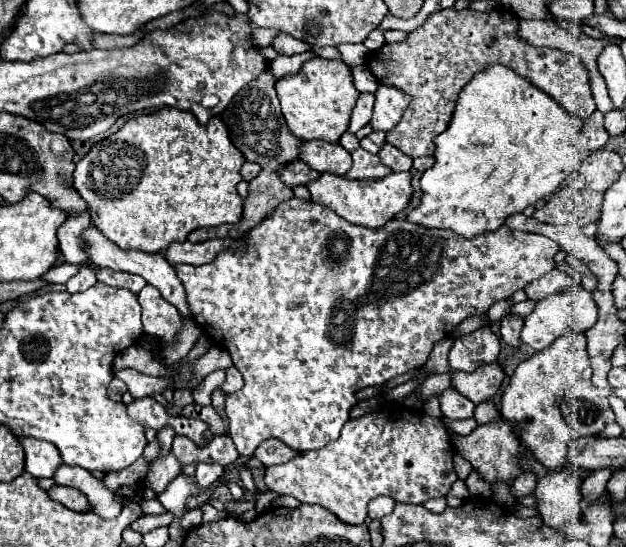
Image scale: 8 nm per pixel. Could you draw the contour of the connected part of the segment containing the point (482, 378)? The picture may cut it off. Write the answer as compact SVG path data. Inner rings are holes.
M489 363L477 367L473 373L455 371L451 379L451 387L455 387L459 393L463 393L467 399L471 399L475 405L481 401L491 399L501 383L505 379L505 373L499 363Z

